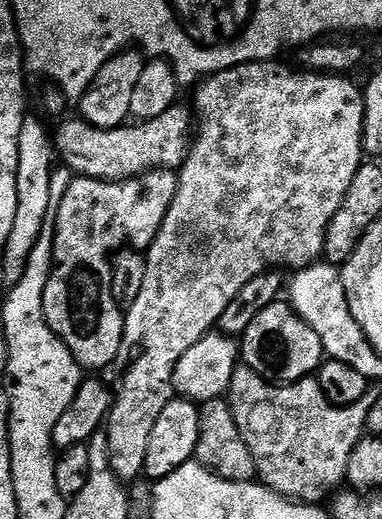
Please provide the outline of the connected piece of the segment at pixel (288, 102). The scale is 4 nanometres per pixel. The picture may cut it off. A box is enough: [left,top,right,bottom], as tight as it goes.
[105,61,365,481]

